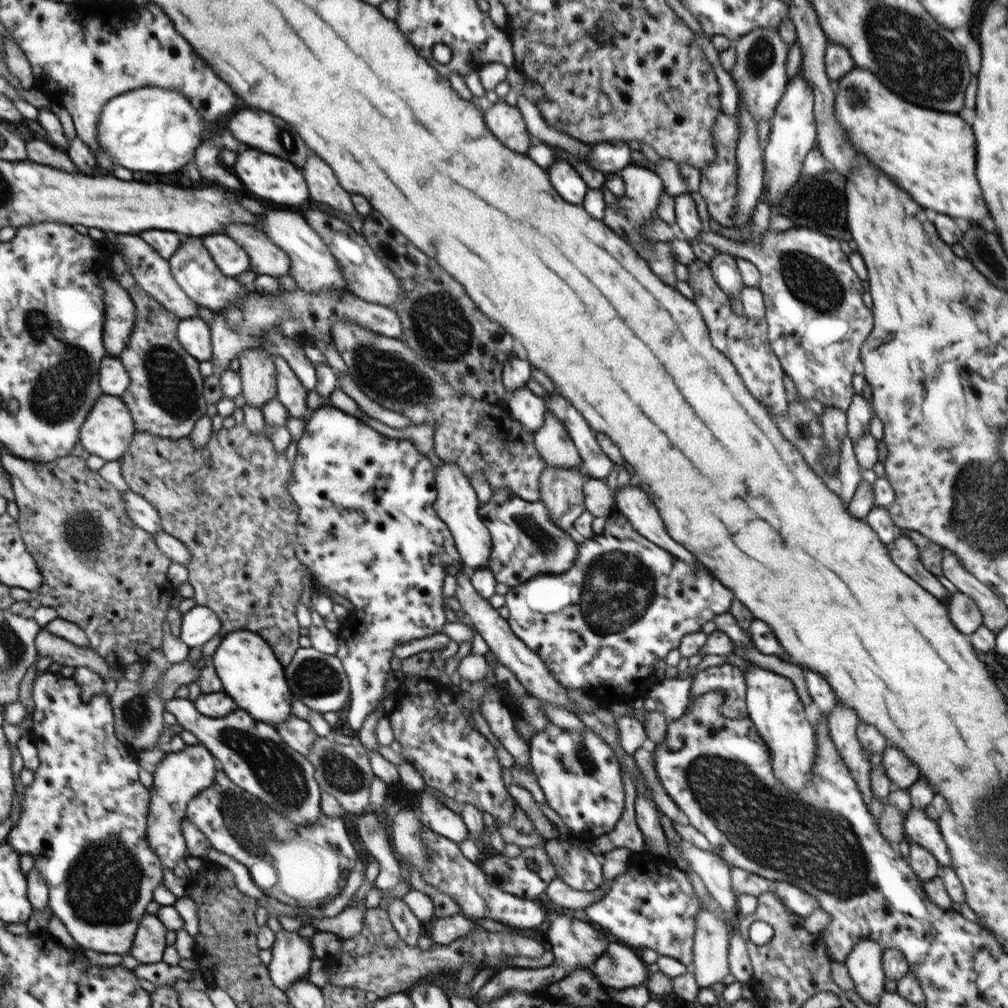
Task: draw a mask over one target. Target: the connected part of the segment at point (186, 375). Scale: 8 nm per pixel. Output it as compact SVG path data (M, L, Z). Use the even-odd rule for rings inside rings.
M138 284L126 290L135 303L135 328L131 332L126 348L118 355L126 372L129 374L129 385L123 394L123 400L131 410L136 433L146 432L154 436L178 441L188 438L196 422L206 414L206 402L202 396L202 376L198 372L198 360L187 352L178 339L178 328L181 318L169 311L148 291Z

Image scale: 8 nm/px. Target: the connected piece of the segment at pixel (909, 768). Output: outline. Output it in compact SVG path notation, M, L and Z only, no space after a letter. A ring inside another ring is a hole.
M895 746L883 751L881 766L895 789L907 790L921 778L918 766Z

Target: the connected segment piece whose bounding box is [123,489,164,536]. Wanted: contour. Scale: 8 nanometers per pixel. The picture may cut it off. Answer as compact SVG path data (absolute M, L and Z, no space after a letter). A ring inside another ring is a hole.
M128 489L124 491L123 500L126 500L127 515L136 525L154 536L164 532L159 512L143 496Z

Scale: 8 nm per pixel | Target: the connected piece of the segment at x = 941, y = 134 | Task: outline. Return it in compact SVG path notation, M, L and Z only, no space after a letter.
M854 67L836 83L834 112L859 154L894 178L912 200L924 208L966 218L997 234L976 178L976 143L973 128L959 114L932 112L894 96L866 69Z

